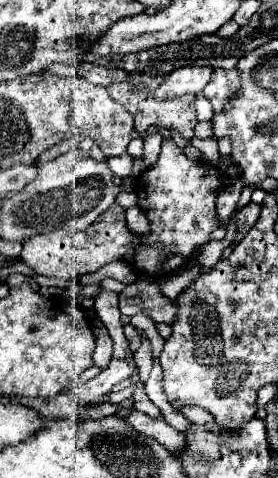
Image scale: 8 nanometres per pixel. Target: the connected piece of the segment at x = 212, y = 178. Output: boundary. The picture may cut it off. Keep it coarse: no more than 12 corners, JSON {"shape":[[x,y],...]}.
{"shape":[[170,138],[136,182],[148,236],[116,204],[84,232],[24,240],[20,262],[72,280],[112,260],[182,268],[218,228],[218,168]]}

